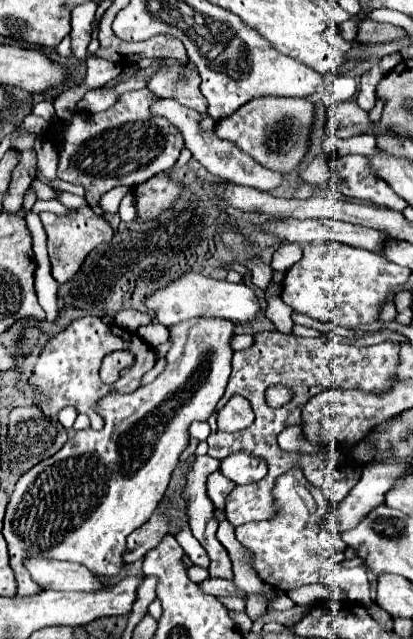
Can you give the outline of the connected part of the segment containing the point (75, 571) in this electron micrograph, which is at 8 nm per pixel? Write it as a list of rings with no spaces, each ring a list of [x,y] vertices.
[[[32,557],[24,561],[26,571],[42,589],[54,591],[92,591],[102,583],[82,565],[68,561],[54,561],[44,557]]]

